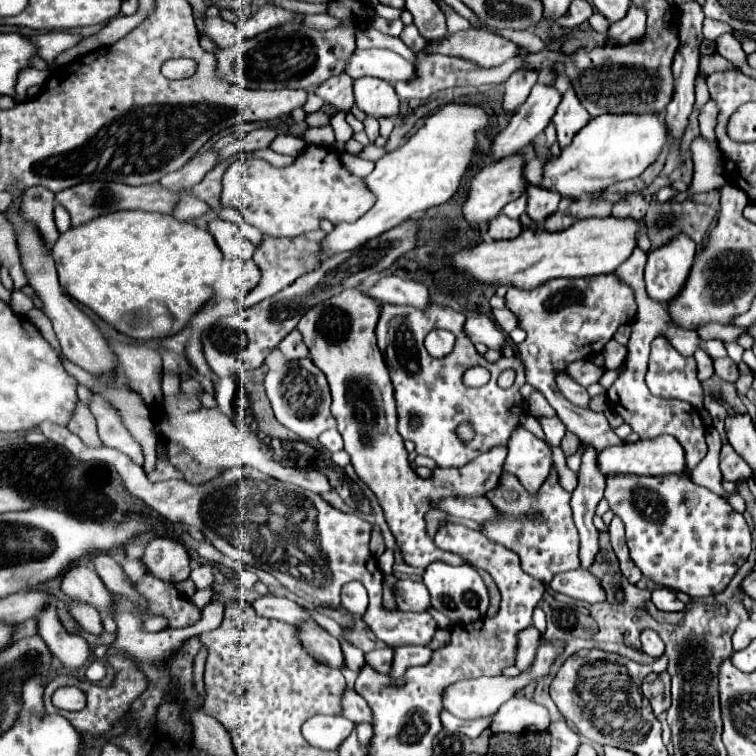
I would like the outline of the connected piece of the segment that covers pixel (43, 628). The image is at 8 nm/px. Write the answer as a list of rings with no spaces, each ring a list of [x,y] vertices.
[[[49,605],[43,613],[39,613],[37,619],[39,619],[39,635],[43,637],[51,653],[65,665],[67,671],[73,673],[87,663],[91,655],[89,643],[83,637],[75,637],[63,629],[53,605]]]

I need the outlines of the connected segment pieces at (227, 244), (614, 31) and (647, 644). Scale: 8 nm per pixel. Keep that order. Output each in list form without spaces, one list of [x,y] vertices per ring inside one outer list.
[[[211,221],[209,223],[209,231],[215,237],[221,253],[225,259],[251,259],[255,247],[239,233],[237,225],[231,221]]]
[[[631,5],[625,19],[611,23],[609,35],[613,37],[615,45],[627,45],[637,37],[645,35],[645,19],[647,13],[643,13],[643,9],[639,9],[637,5]]]
[[[643,629],[643,633],[641,633],[641,649],[649,657],[661,657],[663,651],[665,651],[665,645],[663,645],[661,637],[653,629]]]

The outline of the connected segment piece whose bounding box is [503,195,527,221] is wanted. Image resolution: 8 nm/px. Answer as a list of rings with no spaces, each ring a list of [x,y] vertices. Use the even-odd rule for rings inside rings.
[[[521,195],[519,199],[515,199],[515,201],[511,201],[509,205],[505,205],[503,213],[505,213],[507,217],[511,217],[511,219],[517,219],[517,221],[519,221],[519,217],[525,213],[525,205],[527,205],[527,197],[525,197],[525,195]]]

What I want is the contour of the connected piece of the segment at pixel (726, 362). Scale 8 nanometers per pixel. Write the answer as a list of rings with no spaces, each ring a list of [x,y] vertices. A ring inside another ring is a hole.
[[[729,357],[712,358],[712,361],[714,371],[721,379],[731,383],[735,383],[738,380],[740,373],[737,369],[737,364]]]

